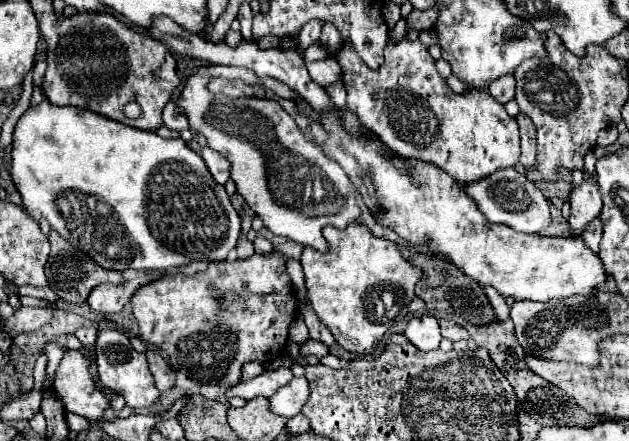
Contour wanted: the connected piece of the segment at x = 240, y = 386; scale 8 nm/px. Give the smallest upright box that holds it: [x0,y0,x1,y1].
[226,353,293,400]

